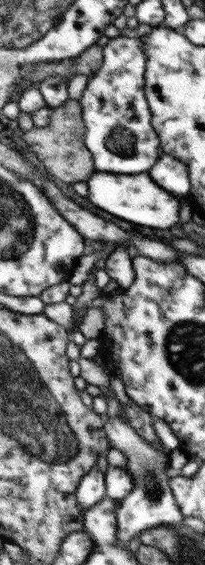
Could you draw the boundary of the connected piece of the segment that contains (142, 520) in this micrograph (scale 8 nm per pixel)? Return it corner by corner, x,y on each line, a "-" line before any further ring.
106,417
105,431
109,448
118,449
124,456
122,470
128,474
132,489
121,499
117,508
117,538
119,544
128,544
130,539
140,535
142,531
160,527
160,525
182,525
183,514
178,510
169,488
167,467
169,466
167,450
154,448
140,438
126,422
115,417

